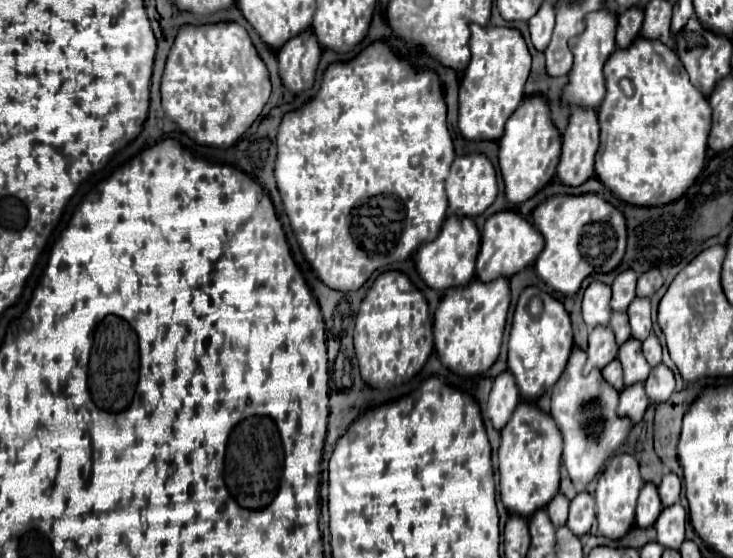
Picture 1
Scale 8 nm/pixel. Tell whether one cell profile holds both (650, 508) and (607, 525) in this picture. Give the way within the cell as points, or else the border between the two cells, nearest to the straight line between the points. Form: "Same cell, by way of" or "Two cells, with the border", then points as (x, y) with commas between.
Two cells, with the border (635, 524), (635, 510), (637, 500), (639, 497), (640, 489), (642, 488), (642, 485), (644, 485), (645, 481)

